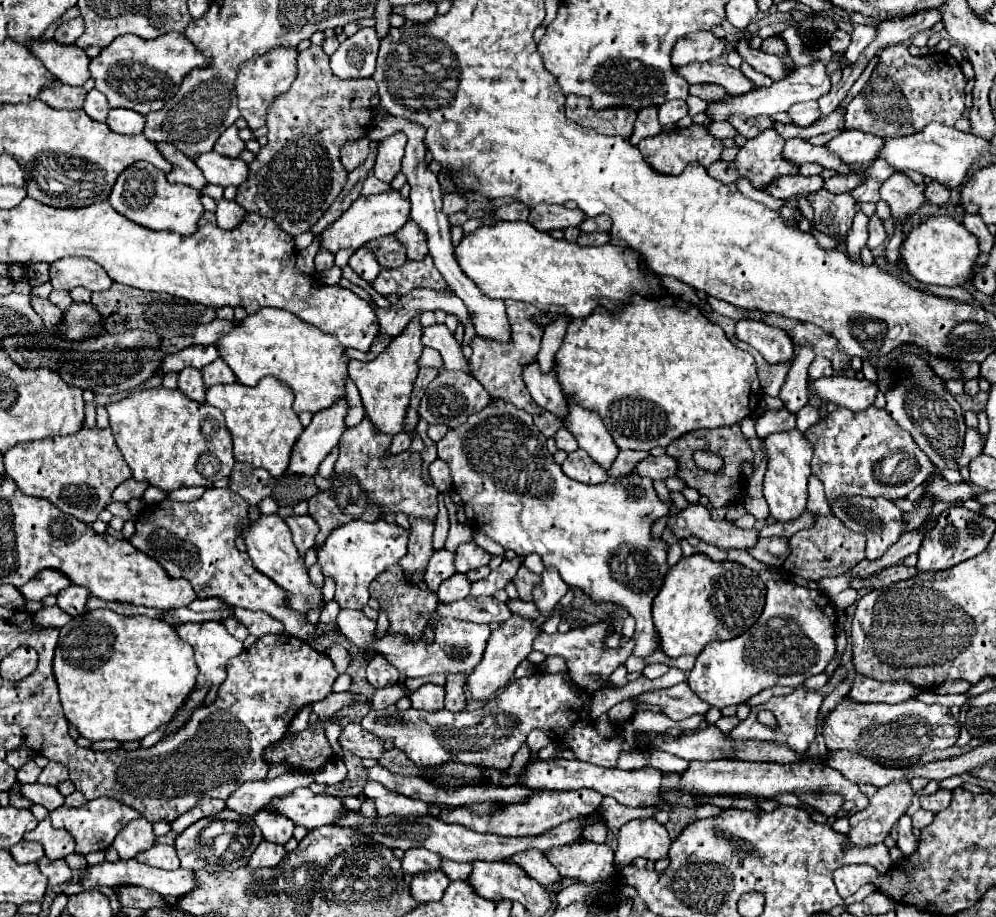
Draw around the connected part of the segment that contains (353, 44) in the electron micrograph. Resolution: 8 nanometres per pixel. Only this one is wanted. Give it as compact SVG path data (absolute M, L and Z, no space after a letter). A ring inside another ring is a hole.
M361 28L355 36L341 42L331 56L331 70L339 78L367 78L375 70L379 36L375 28Z

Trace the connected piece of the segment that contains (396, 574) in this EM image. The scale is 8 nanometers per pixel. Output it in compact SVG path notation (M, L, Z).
M389 566L377 580L371 582L369 592L375 600L379 600L381 610L387 614L389 632L401 632L403 636L409 636L409 640L415 640L417 636L421 636L421 632L425 630L425 622L437 608L437 596L423 588L409 588L405 584L405 578L399 566Z

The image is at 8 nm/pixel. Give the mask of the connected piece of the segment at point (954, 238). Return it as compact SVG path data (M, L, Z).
M937 216L925 220L907 234L905 242L901 244L901 256L907 264L907 270L925 284L963 286L971 278L971 270L979 256L979 248L977 238L971 232L967 232L963 224L947 216Z

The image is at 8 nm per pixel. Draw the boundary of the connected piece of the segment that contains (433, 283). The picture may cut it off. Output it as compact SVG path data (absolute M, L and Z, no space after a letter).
M425 256L425 260L405 260L401 268L393 268L393 272L381 270L379 276L373 280L375 290L395 290L395 294L407 294L413 288L425 286L433 290L447 288L431 256Z

